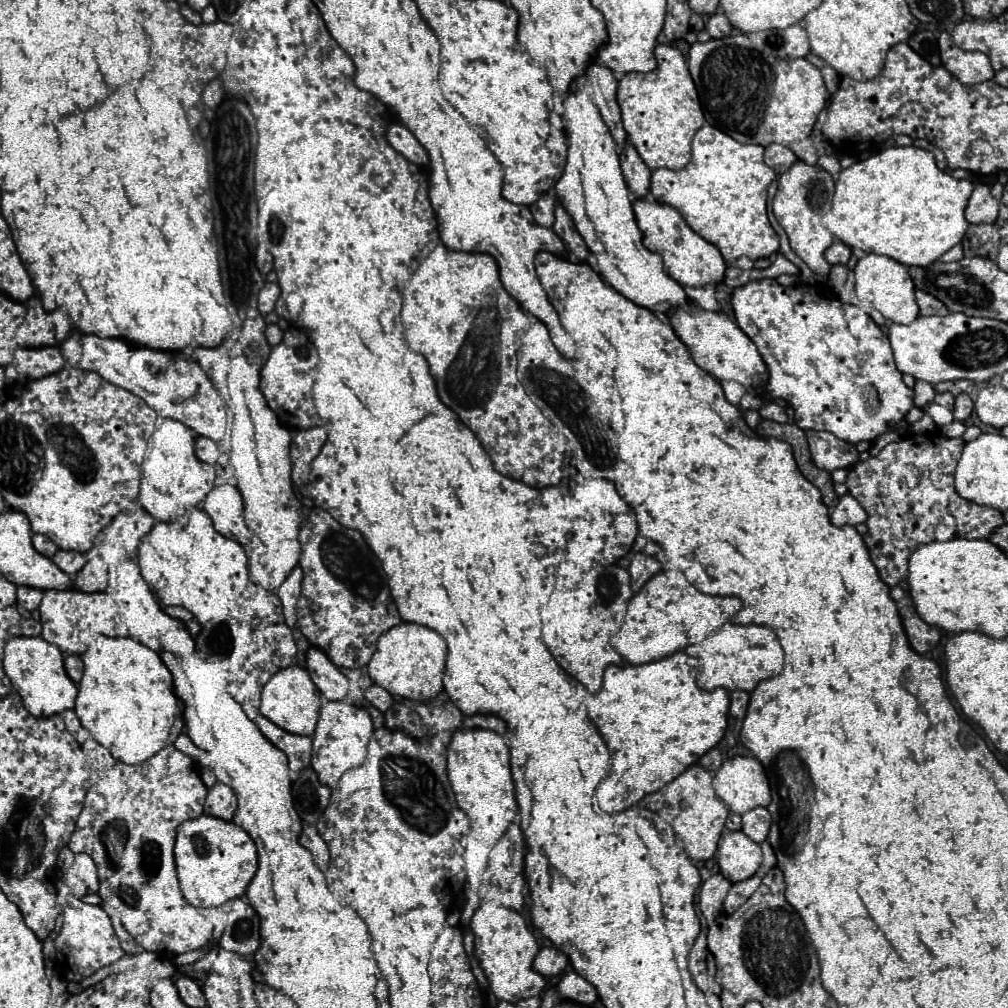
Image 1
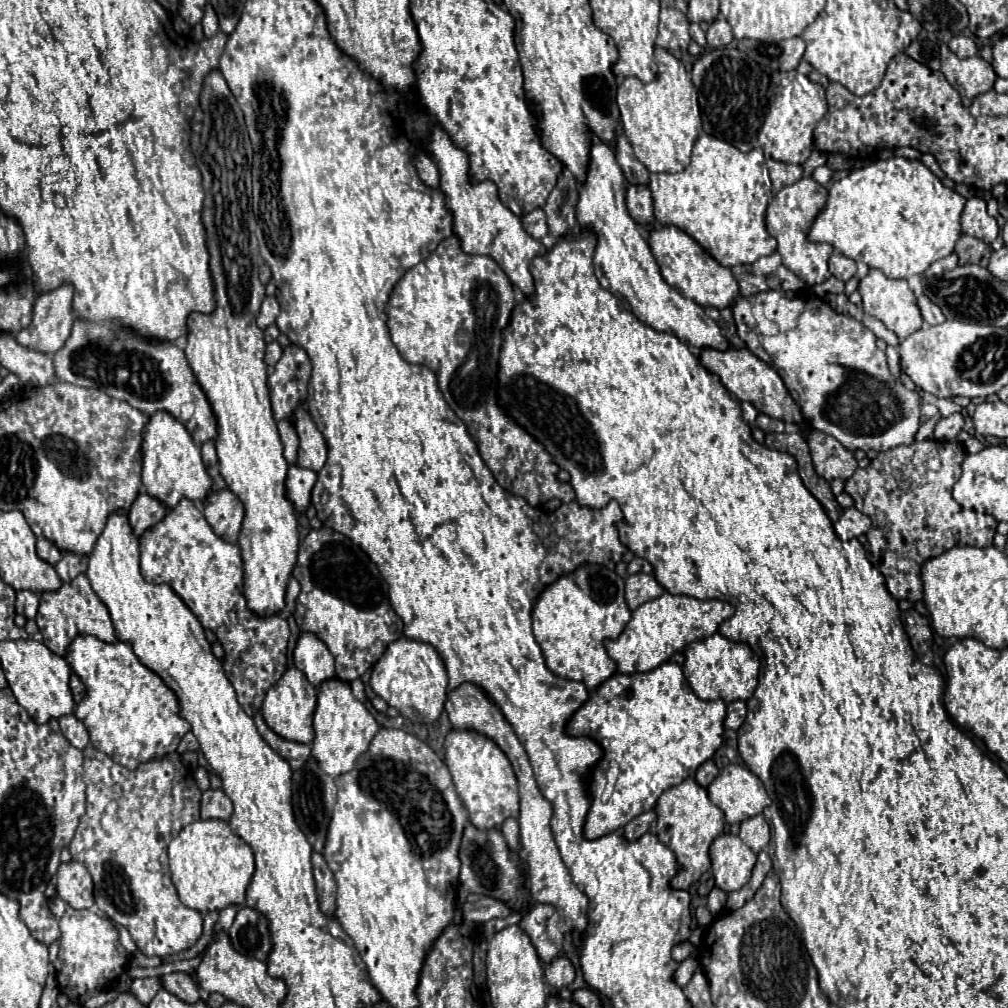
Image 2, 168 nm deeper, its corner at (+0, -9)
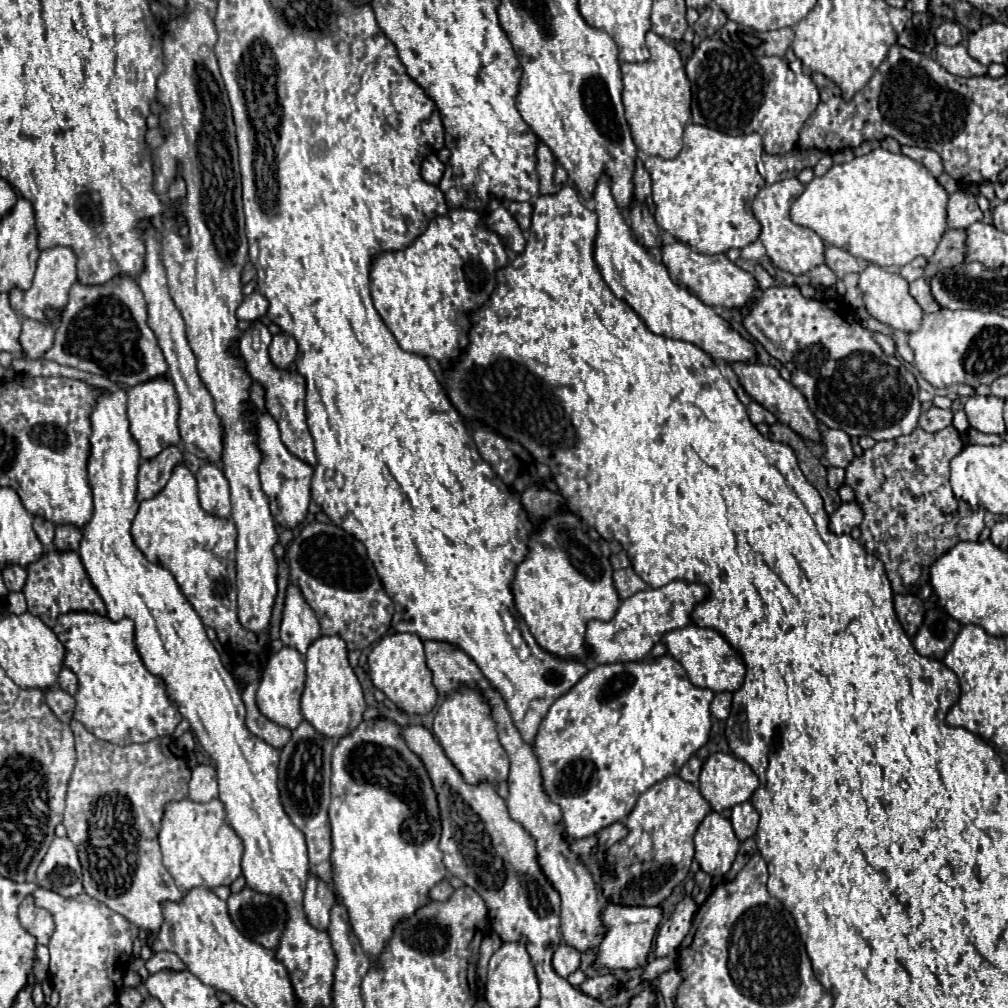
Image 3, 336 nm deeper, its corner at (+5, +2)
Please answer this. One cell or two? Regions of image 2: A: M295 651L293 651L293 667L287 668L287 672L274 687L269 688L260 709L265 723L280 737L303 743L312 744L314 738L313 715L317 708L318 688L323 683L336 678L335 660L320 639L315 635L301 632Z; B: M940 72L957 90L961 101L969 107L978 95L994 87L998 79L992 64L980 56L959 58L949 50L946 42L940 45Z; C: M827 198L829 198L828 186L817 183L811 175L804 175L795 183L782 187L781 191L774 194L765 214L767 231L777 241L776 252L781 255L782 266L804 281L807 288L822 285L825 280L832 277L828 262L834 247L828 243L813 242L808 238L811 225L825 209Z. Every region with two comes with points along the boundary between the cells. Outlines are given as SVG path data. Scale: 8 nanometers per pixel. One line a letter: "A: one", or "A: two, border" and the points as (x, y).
A: two, border (294, 666), (305, 677), (317, 688)
B: one
C: one

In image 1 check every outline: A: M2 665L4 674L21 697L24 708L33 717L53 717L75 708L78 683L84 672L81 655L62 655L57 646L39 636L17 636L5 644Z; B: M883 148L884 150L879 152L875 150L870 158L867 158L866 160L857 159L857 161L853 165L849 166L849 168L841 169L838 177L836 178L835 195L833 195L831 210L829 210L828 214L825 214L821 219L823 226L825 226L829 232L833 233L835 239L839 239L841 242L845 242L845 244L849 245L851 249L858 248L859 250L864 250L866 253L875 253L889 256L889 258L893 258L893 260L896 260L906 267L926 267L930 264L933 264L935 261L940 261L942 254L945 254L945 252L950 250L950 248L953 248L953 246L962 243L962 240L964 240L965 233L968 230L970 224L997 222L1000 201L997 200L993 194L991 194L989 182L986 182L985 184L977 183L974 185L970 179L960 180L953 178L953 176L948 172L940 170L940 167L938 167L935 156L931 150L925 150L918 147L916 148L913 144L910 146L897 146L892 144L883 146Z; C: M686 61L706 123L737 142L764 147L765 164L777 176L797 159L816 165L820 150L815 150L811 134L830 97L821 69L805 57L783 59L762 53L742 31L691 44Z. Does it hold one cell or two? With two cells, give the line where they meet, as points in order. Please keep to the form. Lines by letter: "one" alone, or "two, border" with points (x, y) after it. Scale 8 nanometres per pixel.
A: two, border (64, 655), (64, 670), (77, 683)
B: two, border (974, 185), (964, 209), (966, 219), (970, 223)
C: two, border (764, 147), (772, 142), (781, 143), (786, 145), (798, 158)

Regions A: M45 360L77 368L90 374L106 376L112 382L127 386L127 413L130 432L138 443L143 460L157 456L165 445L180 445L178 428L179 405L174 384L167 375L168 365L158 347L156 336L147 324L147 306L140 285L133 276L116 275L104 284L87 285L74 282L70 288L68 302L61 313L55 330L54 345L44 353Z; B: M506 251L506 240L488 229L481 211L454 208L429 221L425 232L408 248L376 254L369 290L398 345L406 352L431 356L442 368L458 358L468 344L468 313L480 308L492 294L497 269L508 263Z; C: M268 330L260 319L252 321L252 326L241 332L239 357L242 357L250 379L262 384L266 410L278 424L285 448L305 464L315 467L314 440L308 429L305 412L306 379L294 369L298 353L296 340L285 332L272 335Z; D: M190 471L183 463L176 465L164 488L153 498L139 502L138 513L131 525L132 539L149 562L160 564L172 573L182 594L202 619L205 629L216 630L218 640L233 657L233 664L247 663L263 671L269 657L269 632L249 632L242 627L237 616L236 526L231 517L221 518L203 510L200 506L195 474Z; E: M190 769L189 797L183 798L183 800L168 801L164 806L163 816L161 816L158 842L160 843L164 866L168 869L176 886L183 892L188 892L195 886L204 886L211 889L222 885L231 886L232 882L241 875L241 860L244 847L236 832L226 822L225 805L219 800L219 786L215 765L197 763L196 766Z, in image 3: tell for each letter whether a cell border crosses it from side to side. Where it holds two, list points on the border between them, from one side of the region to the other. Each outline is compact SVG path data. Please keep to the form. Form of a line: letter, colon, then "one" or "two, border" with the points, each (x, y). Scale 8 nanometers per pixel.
A: two, border (166, 375), (153, 376), (127, 388)
B: one
C: two, border (272, 335), (268, 347), (269, 358), (280, 368), (293, 368)
D: one
E: two, border (188, 797), (200, 802), (214, 797), (218, 798)

